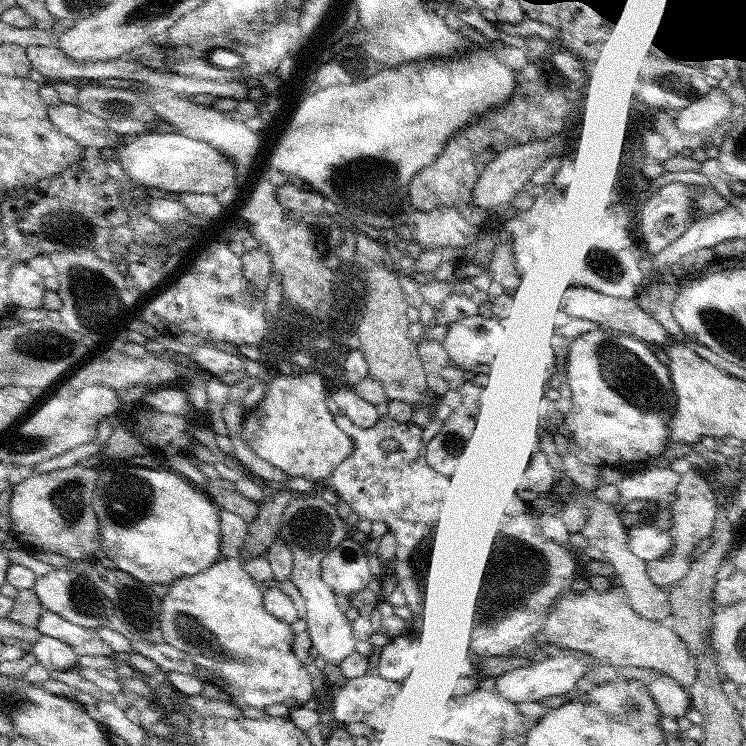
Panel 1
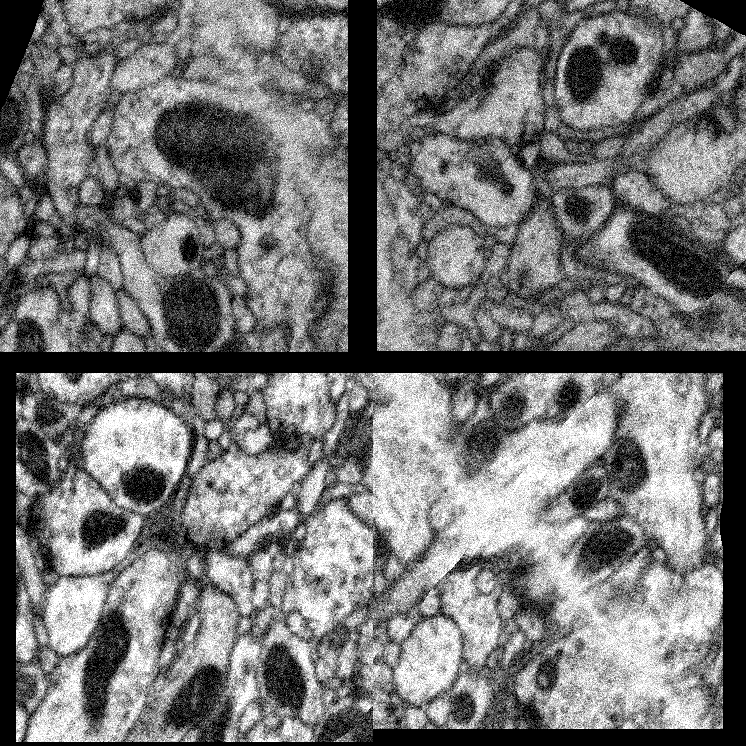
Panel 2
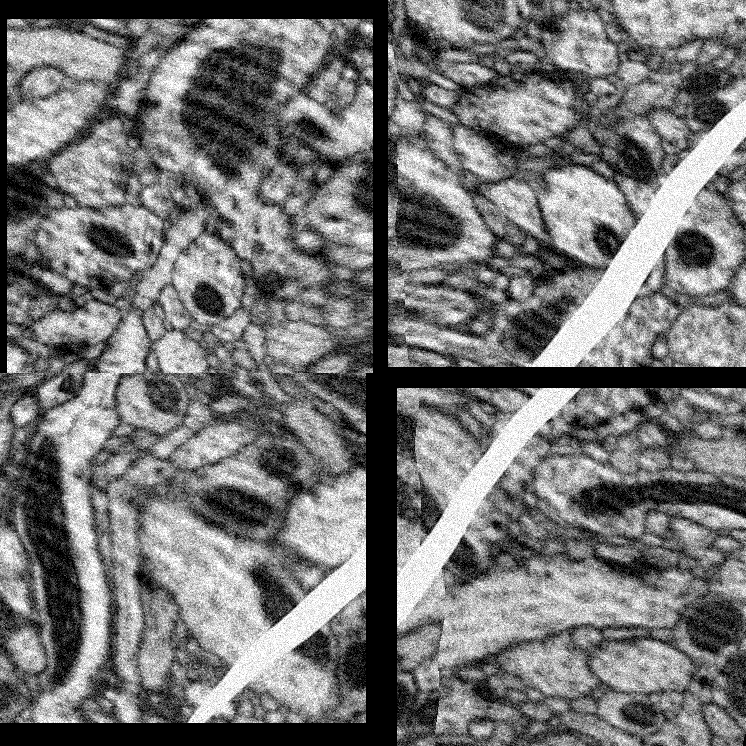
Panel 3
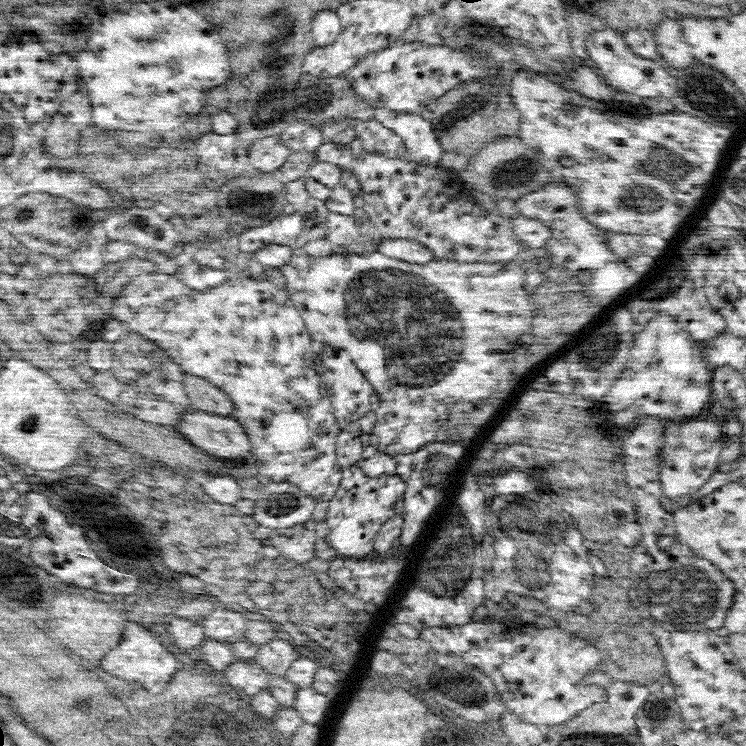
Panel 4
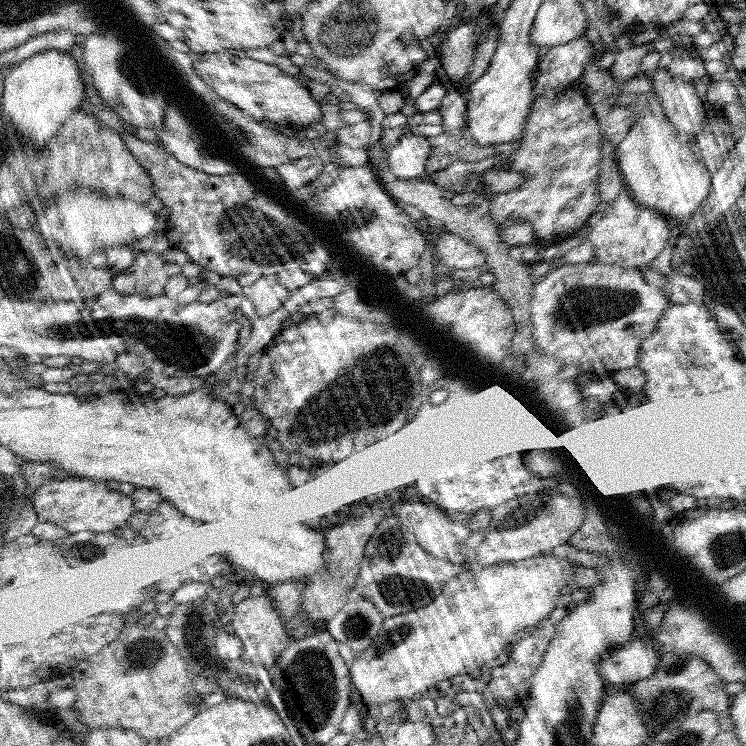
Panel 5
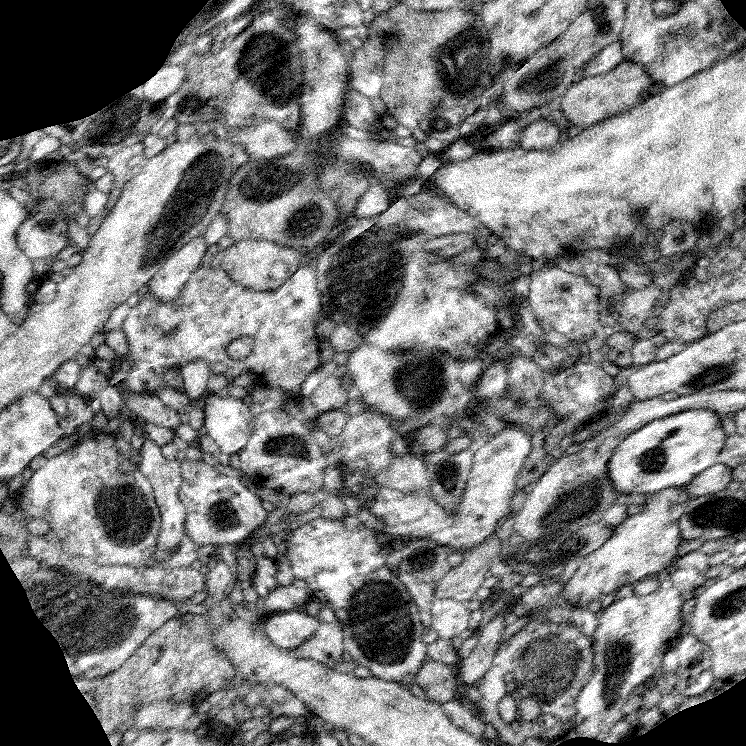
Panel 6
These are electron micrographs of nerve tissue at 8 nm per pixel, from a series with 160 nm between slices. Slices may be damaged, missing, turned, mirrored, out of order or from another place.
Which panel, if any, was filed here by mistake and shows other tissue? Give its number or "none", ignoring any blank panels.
4

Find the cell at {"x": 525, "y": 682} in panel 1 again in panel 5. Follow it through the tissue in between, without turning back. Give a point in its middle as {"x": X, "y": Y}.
{"x": 557, "y": 21}

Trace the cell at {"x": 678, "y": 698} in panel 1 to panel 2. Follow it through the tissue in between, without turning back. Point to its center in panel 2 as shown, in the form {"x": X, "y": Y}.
{"x": 260, "y": 19}

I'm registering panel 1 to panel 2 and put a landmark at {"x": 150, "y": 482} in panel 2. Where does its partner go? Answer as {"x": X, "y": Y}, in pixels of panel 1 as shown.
{"x": 130, "y": 489}

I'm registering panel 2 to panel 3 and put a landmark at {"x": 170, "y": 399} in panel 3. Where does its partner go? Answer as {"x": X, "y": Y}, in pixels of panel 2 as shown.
{"x": 527, "y": 296}

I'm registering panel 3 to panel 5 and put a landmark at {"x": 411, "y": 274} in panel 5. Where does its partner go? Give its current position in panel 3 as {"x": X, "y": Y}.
{"x": 276, "y": 246}

